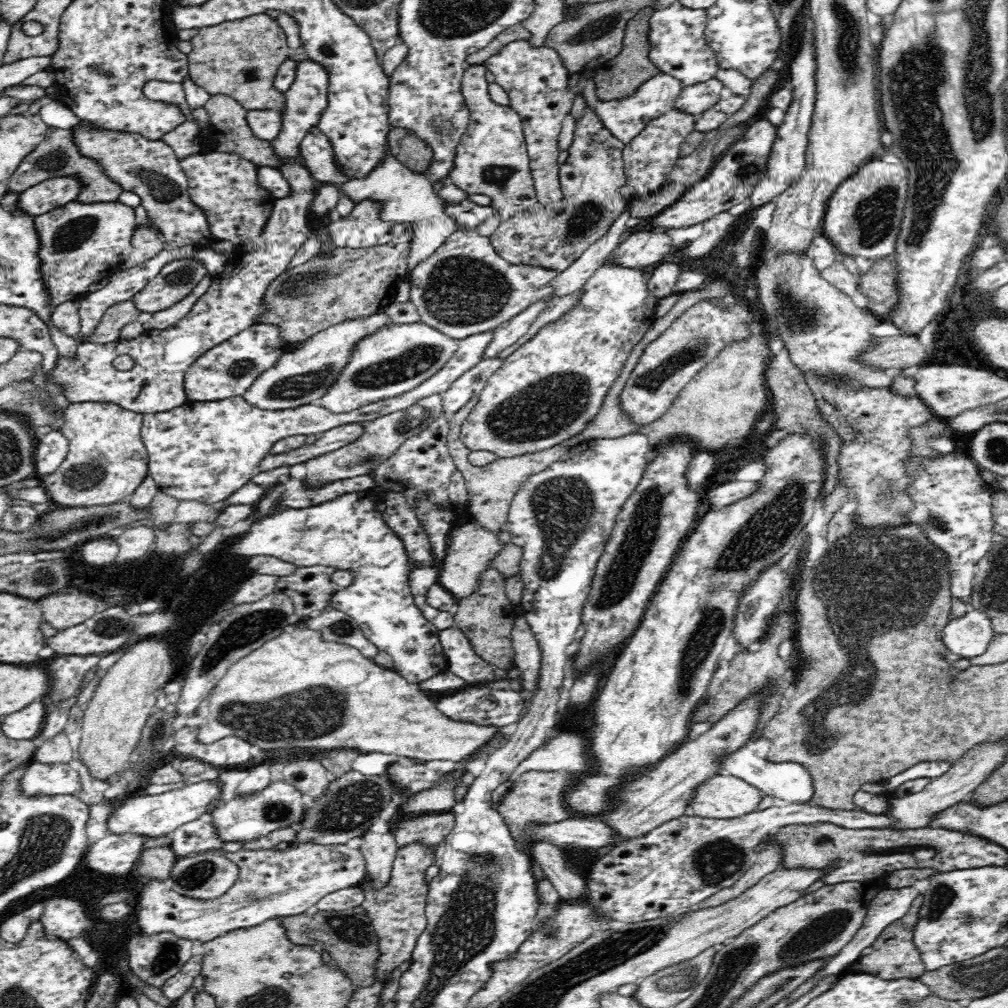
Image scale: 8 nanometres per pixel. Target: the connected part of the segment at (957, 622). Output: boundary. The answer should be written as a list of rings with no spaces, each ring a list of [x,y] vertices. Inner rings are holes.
[[[970,609],[963,617],[948,621],[943,632],[943,641],[951,652],[969,659],[984,654],[996,635],[987,614]]]

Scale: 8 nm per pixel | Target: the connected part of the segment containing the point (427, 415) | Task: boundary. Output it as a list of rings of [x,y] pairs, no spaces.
[[[434,394],[409,406],[406,410],[393,412],[373,421],[365,421],[363,424],[365,426],[364,434],[357,441],[344,445],[334,452],[312,457],[304,462],[304,466],[306,466],[305,483],[309,486],[320,486],[320,484],[328,484],[332,480],[342,480],[365,474],[370,475],[377,464],[382,464],[388,456],[392,456],[406,439],[426,430],[440,417],[442,412],[444,412],[444,409],[441,395]]]

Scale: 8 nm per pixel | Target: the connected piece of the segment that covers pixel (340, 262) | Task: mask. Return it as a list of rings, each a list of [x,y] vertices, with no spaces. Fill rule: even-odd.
[[[392,241],[390,244],[379,247],[336,247],[332,256],[328,256],[328,258],[315,255],[314,258],[308,259],[306,264],[302,264],[294,270],[287,269],[280,278],[276,278],[276,282],[270,284],[264,295],[264,304],[261,306],[262,312],[260,313],[262,318],[259,322],[277,324],[281,328],[283,340],[297,344],[308,340],[310,336],[322,332],[325,328],[344,322],[344,320],[358,319],[384,311],[390,304],[395,303],[400,282],[408,276],[407,259],[410,251],[410,244],[406,242],[395,244]]]

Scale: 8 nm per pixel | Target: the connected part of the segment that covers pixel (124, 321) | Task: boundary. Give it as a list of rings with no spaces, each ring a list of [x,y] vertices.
[[[128,301],[122,302],[122,304],[114,304],[112,308],[108,308],[107,313],[101,318],[92,334],[80,334],[79,338],[76,338],[77,344],[108,344],[120,340],[121,330],[124,326],[143,319],[142,311],[136,308],[134,302]]]

